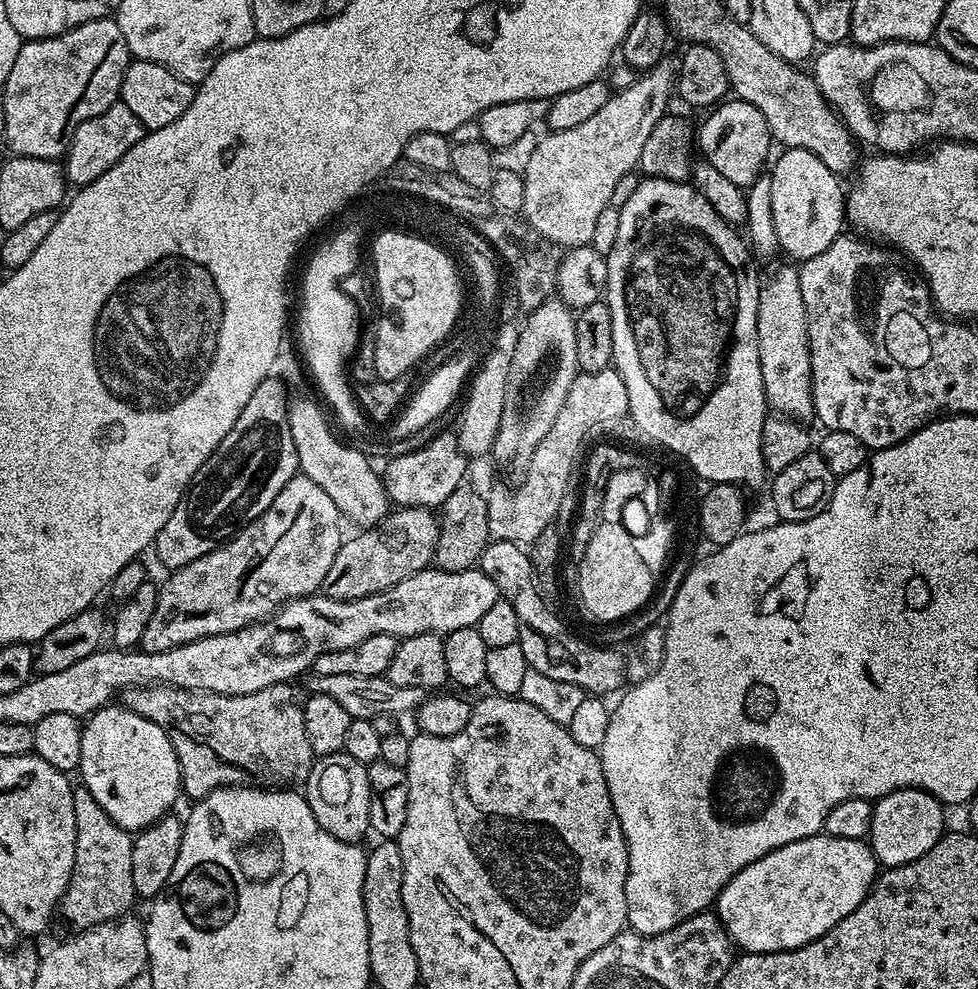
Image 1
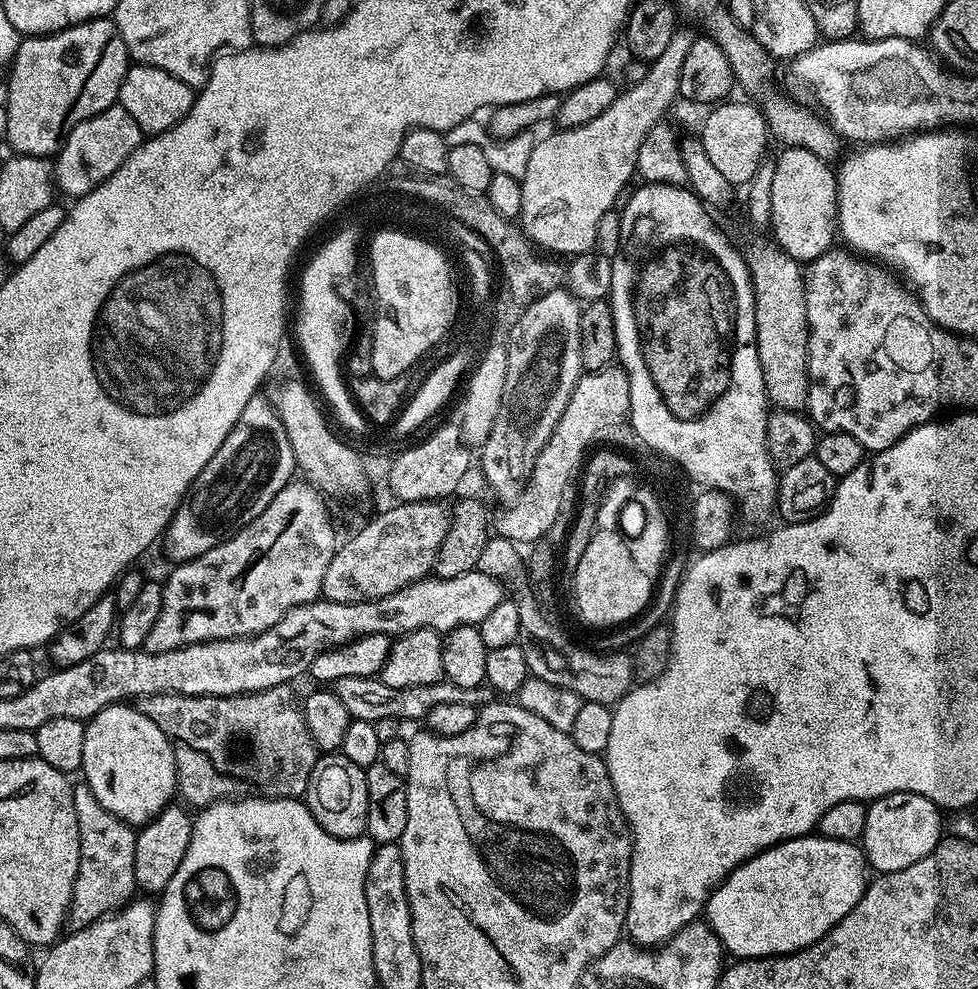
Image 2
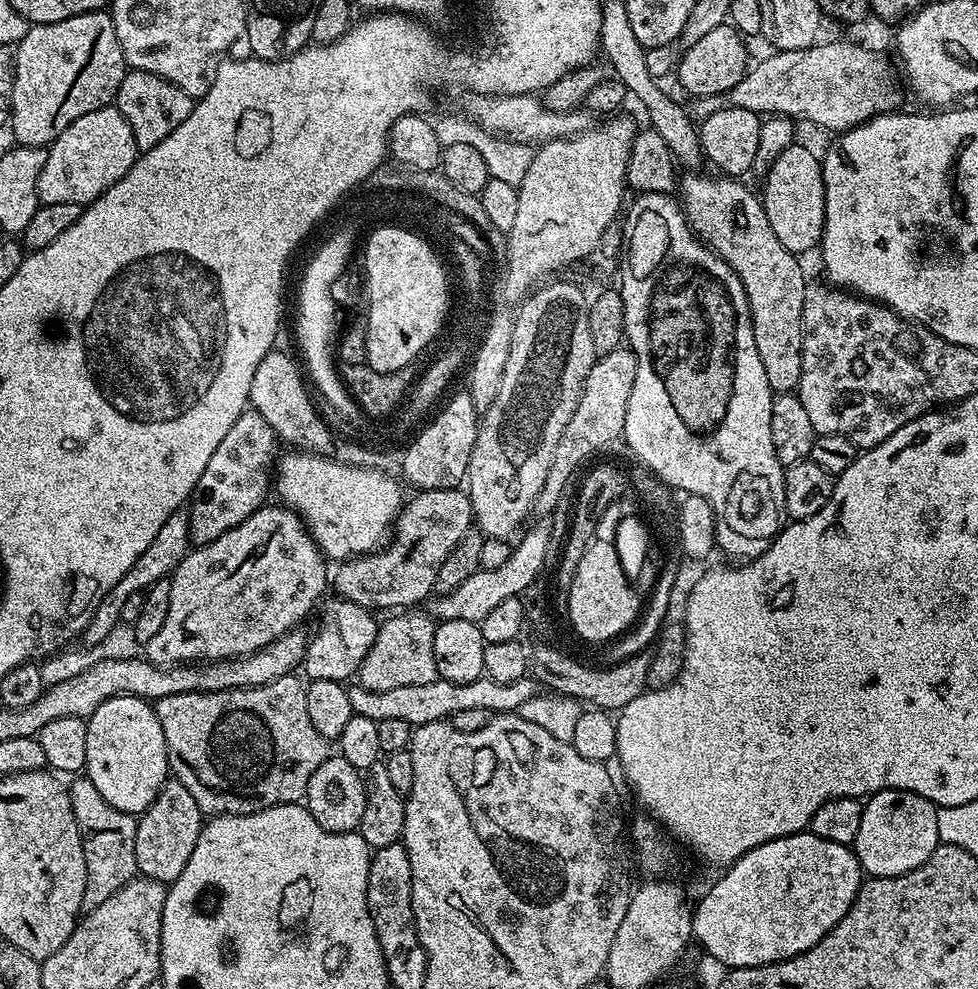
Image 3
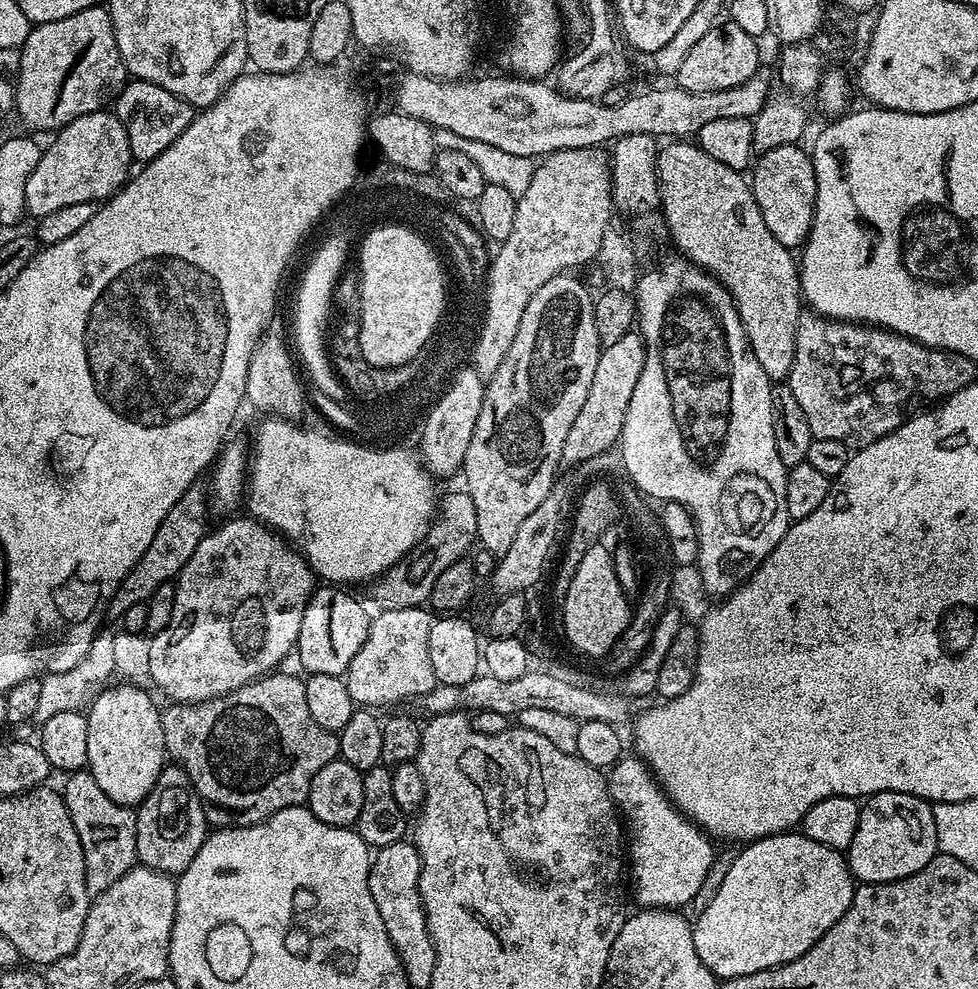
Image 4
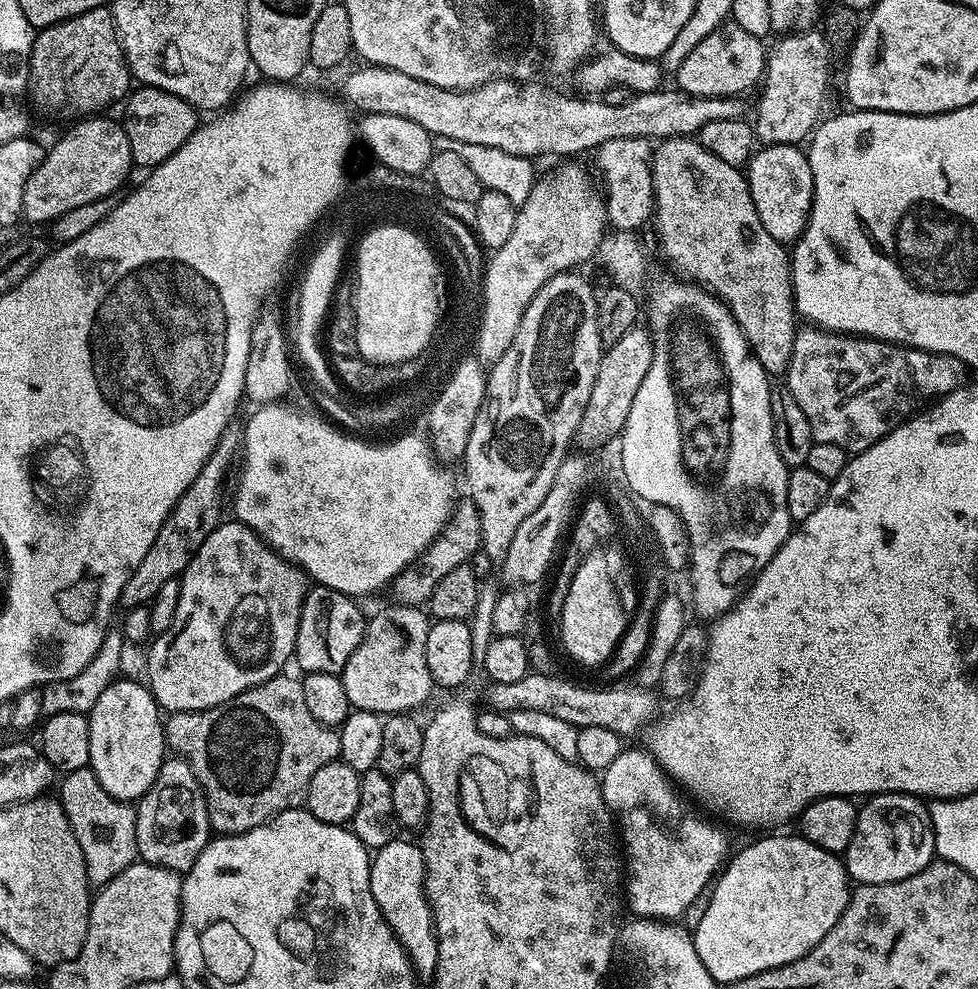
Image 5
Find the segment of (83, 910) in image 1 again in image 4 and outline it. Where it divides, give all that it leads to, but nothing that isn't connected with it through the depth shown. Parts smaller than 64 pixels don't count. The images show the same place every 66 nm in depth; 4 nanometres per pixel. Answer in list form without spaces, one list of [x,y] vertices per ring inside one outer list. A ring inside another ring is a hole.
[[[87,770],[67,773],[68,780],[62,787],[66,810],[70,810],[70,822],[78,830],[82,842],[82,854],[86,866],[86,890],[89,897],[101,896],[118,878],[137,867],[136,858],[136,812],[129,805],[114,802]]]

